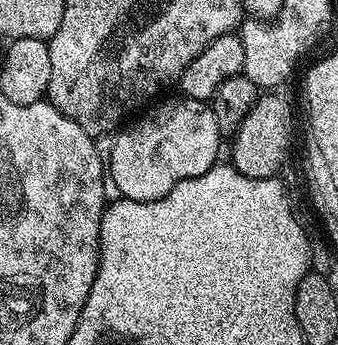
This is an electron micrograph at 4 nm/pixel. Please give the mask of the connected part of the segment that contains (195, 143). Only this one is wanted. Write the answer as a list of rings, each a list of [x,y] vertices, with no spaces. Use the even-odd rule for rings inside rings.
[[[182,94],[176,97],[164,104],[156,103],[148,116],[141,117],[136,124],[128,123],[112,139],[109,175],[117,182],[124,200],[160,200],[177,182],[205,174],[220,159],[221,133],[210,103]]]

